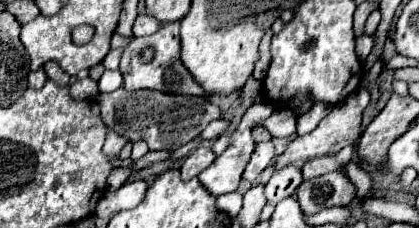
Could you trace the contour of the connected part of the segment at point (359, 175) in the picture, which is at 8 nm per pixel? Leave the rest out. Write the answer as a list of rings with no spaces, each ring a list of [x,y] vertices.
[[[349,162],[345,168],[347,168],[347,174],[349,174],[349,180],[357,186],[357,192],[355,192],[357,198],[361,198],[361,200],[373,198],[373,180],[371,180],[371,176],[365,170],[357,168],[355,162]]]

